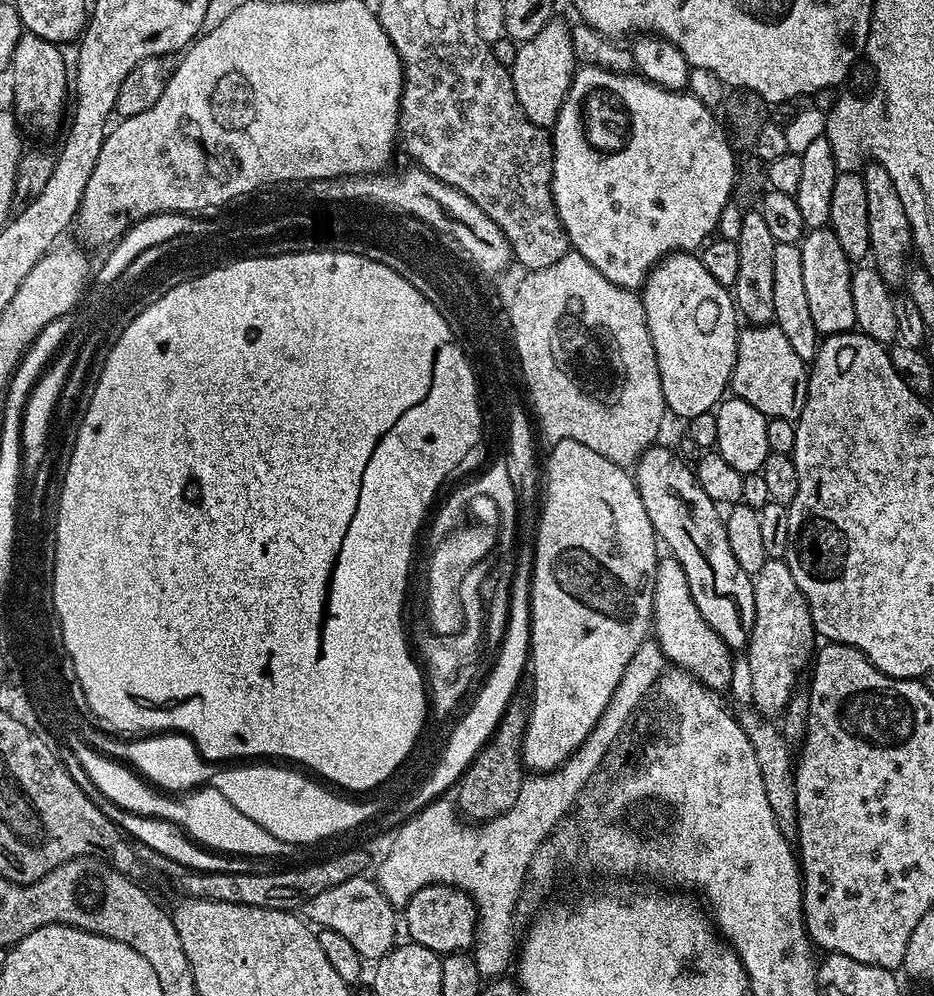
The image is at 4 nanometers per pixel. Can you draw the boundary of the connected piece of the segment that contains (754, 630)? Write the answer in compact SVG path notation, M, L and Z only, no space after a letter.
M770 558L753 576L755 616L744 649L750 678L751 705L761 715L779 715L787 707L800 672L813 659L816 631L805 596L782 558Z

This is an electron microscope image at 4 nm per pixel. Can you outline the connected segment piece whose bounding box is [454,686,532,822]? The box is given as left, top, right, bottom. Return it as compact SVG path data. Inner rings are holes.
M517 687L515 695L506 706L491 739L481 746L480 752L477 753L472 763L468 765L467 771L458 781L454 800L459 811L469 821L493 820L506 814L506 810L510 810L510 806L514 806L518 802L518 790L526 779L526 765L522 759L522 753L524 735L532 713L529 696L530 692L527 687Z

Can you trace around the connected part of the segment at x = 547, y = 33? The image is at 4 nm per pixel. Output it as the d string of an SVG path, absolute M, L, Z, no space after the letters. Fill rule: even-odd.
M553 18L534 34L534 38L523 41L520 48L510 60L512 89L530 122L545 130L556 123L562 102L568 88L572 85L573 75L578 67L575 51L572 49L573 29L570 24L559 18Z

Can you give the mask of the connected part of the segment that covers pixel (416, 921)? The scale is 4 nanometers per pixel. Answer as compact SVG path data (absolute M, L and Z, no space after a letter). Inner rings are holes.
M431 884L410 898L402 910L402 924L408 927L407 939L426 946L426 950L437 954L463 952L471 949L476 939L476 908L462 890L445 884Z

